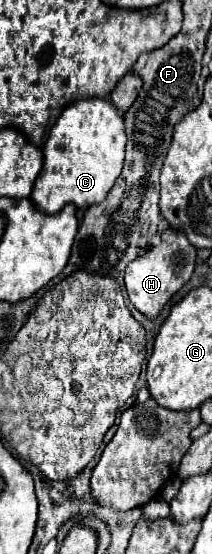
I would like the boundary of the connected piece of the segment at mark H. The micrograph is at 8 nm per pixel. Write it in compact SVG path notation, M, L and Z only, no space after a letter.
M167 228L161 234L161 244L149 248L143 256L139 256L127 266L125 270L127 296L141 314L145 314L147 318L155 318L161 312L161 308L173 298L173 294L181 290L183 284L189 282L193 268L195 268L195 248L181 230Z

